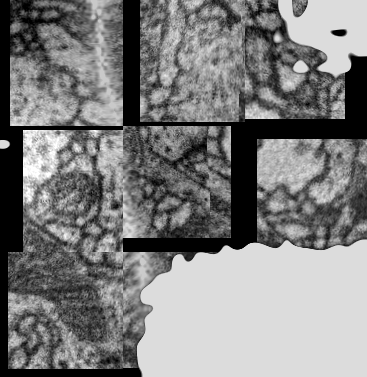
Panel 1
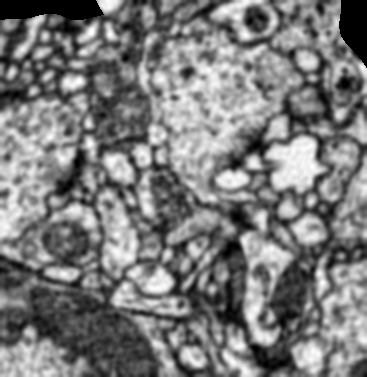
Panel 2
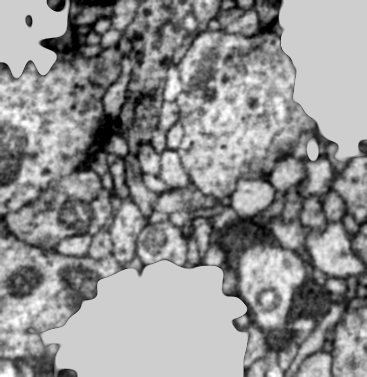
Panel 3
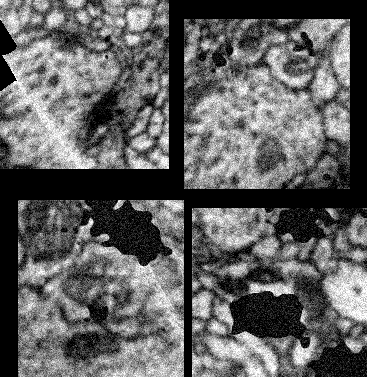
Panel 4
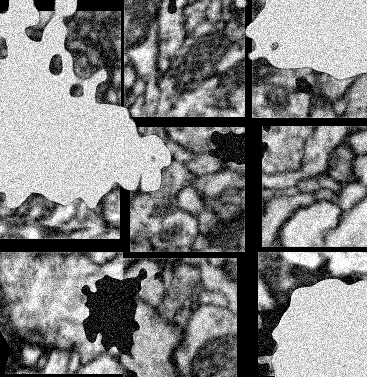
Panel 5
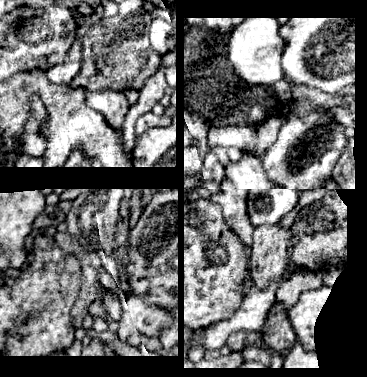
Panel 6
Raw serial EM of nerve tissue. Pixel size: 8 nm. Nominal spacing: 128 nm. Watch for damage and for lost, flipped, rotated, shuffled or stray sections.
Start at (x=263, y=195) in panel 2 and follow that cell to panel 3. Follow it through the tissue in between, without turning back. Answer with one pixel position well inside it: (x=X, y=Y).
(x=293, y=207)

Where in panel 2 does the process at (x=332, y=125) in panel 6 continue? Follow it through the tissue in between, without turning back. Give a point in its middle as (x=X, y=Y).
(x=305, y=360)

